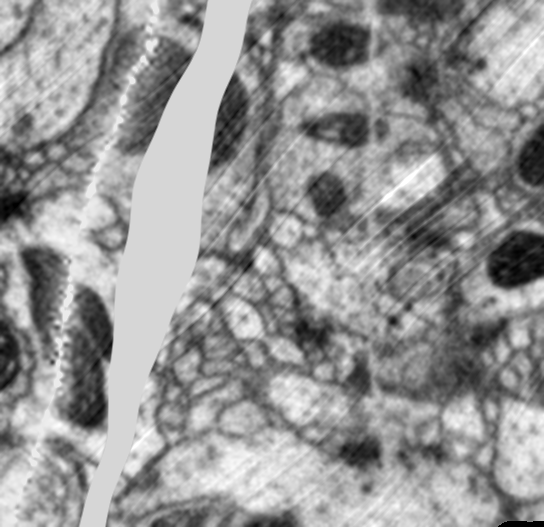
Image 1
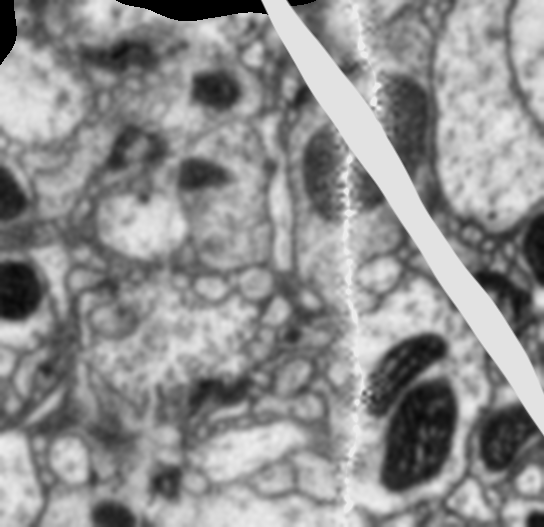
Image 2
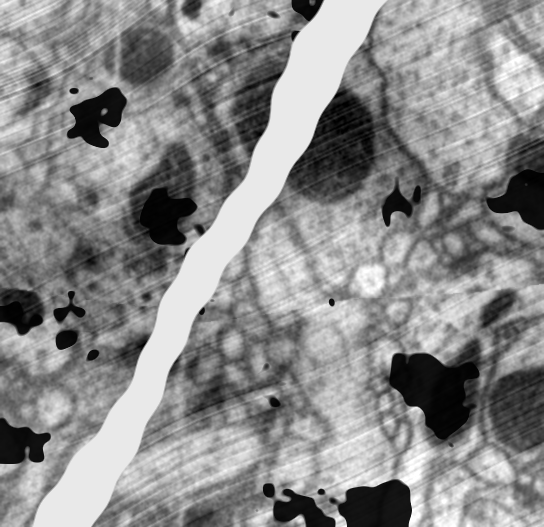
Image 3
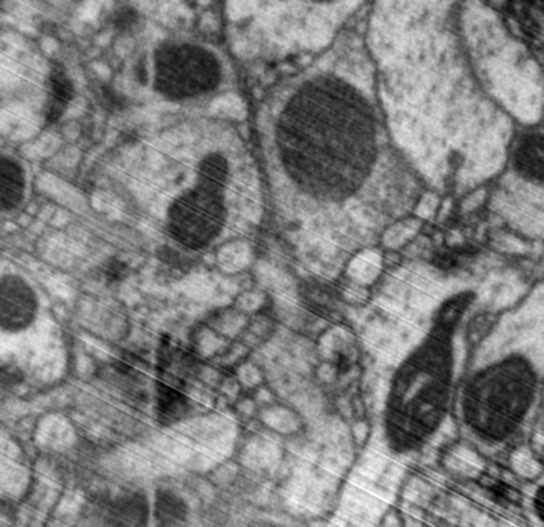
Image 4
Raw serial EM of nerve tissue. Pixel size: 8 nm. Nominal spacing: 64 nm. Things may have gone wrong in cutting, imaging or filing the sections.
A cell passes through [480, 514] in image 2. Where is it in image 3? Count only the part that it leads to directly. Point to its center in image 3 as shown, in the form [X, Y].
[492, 464]

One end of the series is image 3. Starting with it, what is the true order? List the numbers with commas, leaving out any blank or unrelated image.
3, 4, 1, 2

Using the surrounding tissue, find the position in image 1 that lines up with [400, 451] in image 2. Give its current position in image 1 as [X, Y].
[87, 393]

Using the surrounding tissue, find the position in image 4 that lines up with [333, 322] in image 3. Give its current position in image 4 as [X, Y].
[289, 307]

